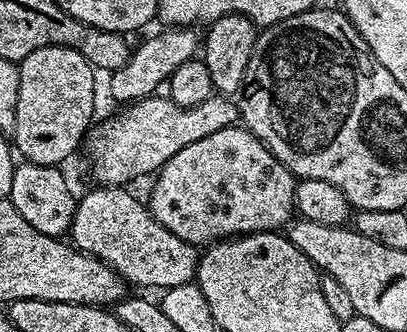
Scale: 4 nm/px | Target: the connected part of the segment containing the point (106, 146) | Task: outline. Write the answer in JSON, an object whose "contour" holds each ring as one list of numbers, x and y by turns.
{"contour":[[153,94,144,100,129,104,117,116,95,125,86,137,88,164,92,167,92,176,100,186,128,186,131,180,139,176,151,177,182,146,190,142,199,142,218,130,233,127,240,120,240,110,235,99,219,94,198,102,198,106,179,108,164,94]]}

